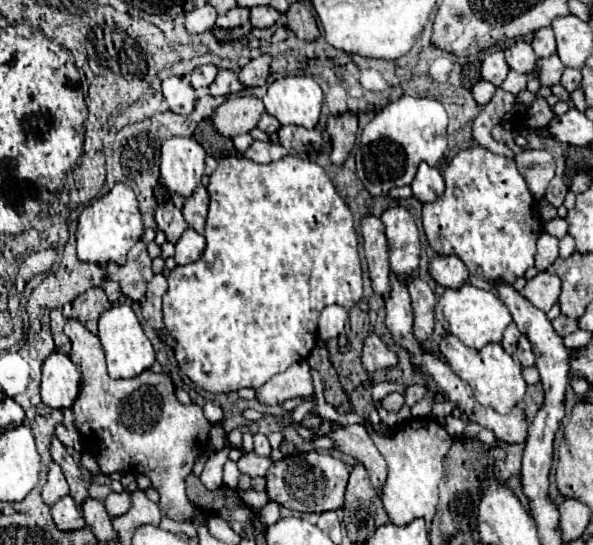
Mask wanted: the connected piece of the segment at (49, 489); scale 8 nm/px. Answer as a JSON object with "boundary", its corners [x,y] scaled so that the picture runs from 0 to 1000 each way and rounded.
{"boundary":[[[86,850],[83,853],[83,868],[79,868],[79,883],[73,890],[73,901],[69,901],[69,912],[79,927],[89,927],[93,919],[99,919],[103,912],[110,912],[116,905],[116,894],[113,894],[113,883],[106,875],[106,864],[96,850]]]}

